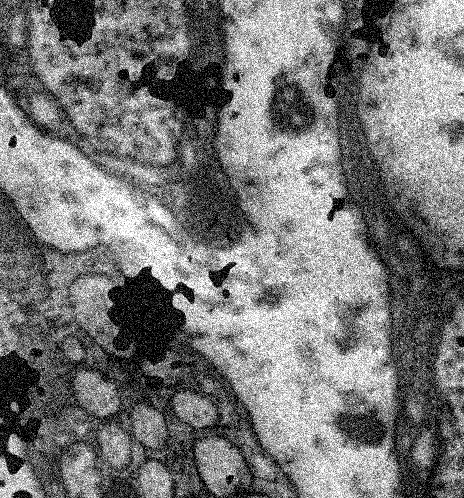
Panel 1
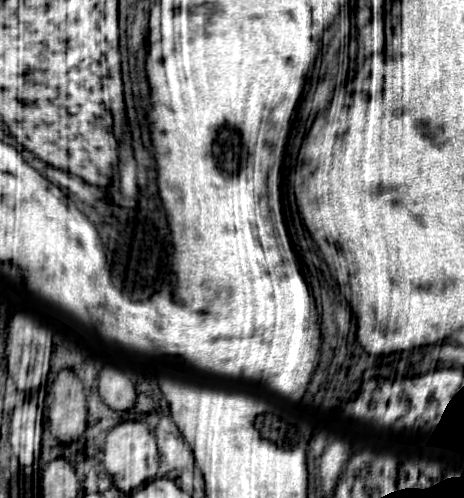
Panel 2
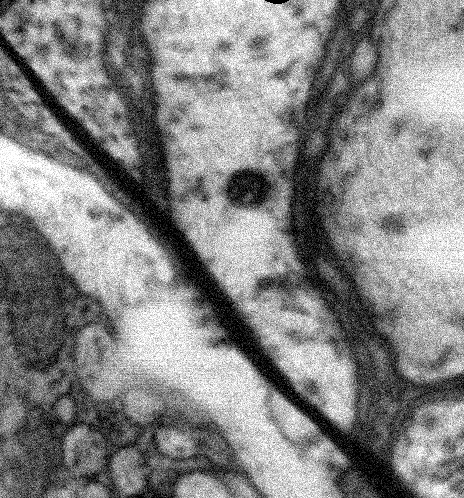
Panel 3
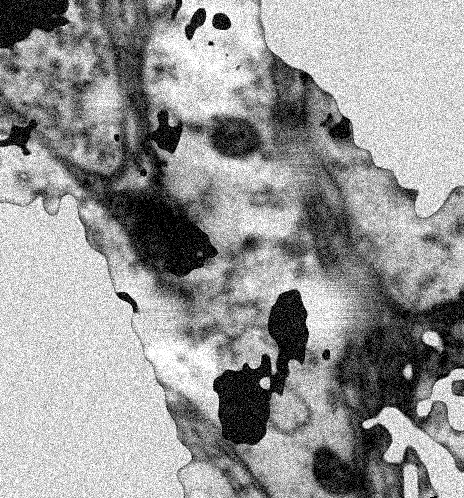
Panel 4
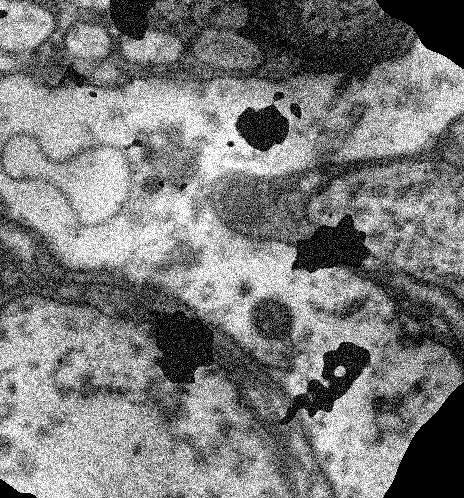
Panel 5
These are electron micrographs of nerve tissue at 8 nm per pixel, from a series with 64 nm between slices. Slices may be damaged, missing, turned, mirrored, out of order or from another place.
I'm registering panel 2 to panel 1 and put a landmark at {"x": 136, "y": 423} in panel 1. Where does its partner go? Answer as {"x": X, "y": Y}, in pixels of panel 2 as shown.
{"x": 57, "y": 402}

